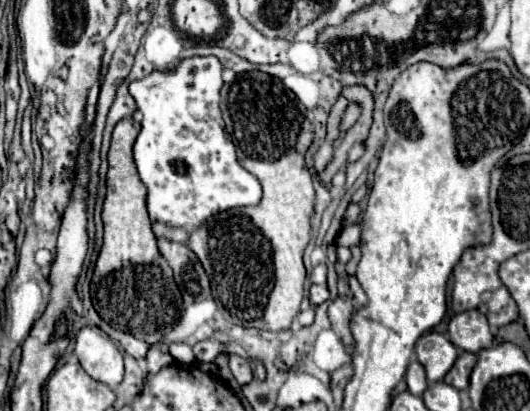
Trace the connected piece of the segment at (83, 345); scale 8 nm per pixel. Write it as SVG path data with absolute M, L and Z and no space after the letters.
M85 326L77 334L75 354L83 370L97 382L117 388L123 380L123 354L117 344L93 328Z

